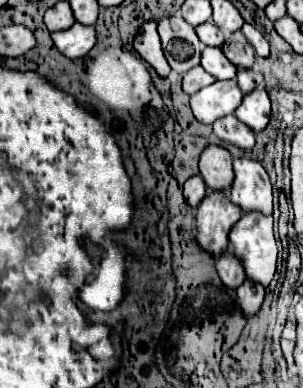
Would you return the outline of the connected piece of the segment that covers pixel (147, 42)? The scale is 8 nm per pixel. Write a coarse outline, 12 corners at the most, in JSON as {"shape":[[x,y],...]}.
{"shape":[[146,22],[134,48],[160,78],[170,76],[156,22]]}

